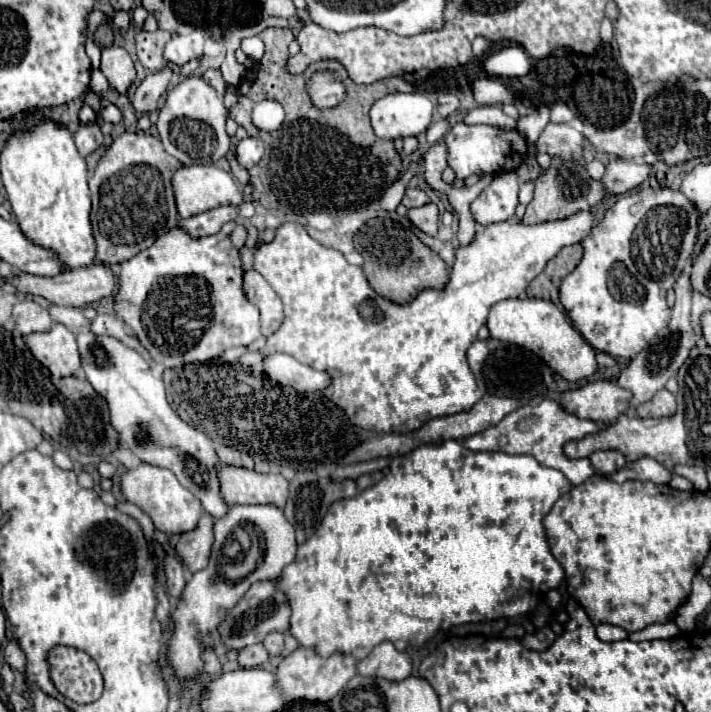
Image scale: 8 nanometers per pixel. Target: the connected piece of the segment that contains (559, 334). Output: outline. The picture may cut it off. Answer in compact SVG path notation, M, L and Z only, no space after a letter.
M504 299L490 309L488 315L490 337L498 341L508 341L520 347L530 349L538 357L542 357L558 375L568 381L578 381L582 377L590 377L596 371L596 351L588 345L588 341L570 325L570 319L552 303L544 299Z

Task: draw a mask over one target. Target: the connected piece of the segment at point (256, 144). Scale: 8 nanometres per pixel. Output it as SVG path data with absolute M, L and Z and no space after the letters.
M244 137L236 147L236 159L242 167L252 169L264 157L264 141L260 137Z

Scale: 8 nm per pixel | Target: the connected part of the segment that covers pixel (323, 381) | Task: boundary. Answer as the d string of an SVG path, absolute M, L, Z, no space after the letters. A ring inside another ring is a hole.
M272 353L272 355L264 355L262 359L264 363L264 373L280 383L280 385L288 385L294 387L296 391L304 393L304 391L322 391L324 385L328 385L328 375L314 371L308 365L302 365L300 361L296 361L294 357L286 355L286 353Z

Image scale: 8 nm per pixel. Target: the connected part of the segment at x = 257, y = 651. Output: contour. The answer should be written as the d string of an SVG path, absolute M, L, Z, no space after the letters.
M250 645L248 649L242 649L238 653L238 663L244 669L252 669L252 667L260 667L268 663L268 653L264 649L264 645Z

